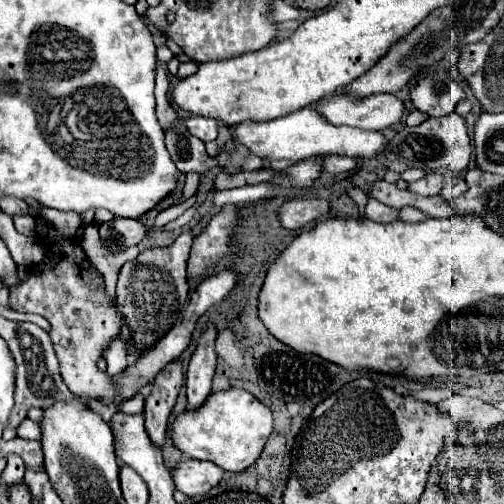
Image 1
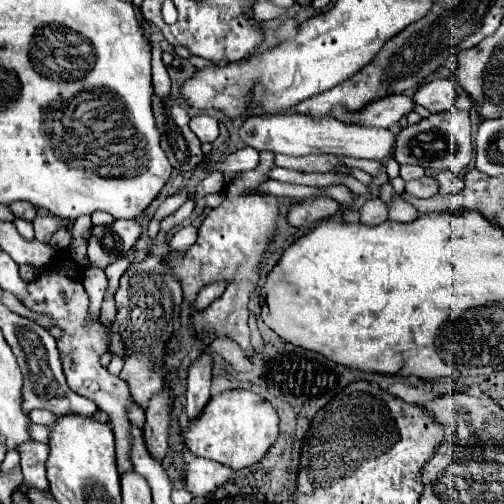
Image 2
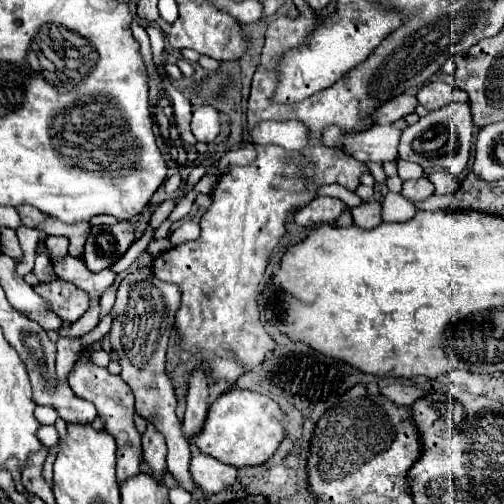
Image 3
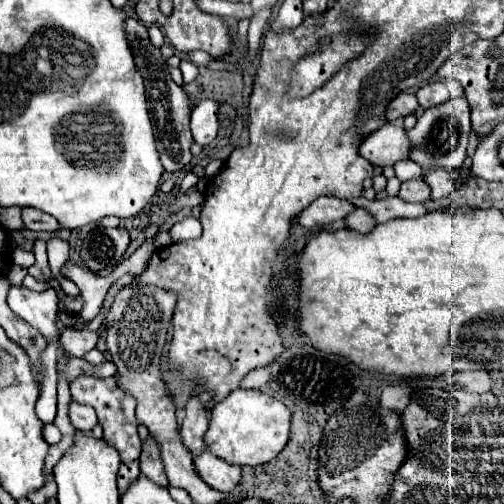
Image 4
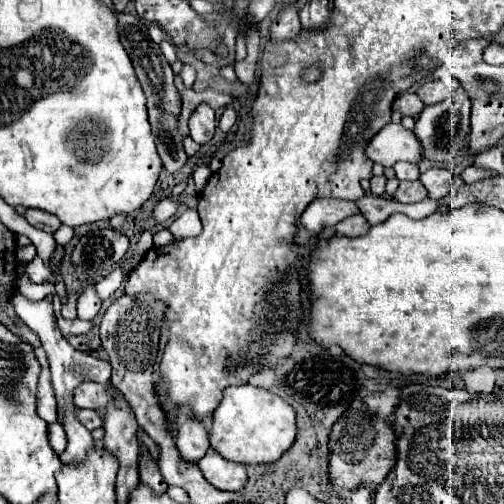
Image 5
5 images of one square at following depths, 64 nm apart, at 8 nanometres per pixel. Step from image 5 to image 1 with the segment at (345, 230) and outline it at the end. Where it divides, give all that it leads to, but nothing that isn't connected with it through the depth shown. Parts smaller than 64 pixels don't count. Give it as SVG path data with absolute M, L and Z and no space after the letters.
M368 198L366 218L374 220L374 222L394 222L394 220L398 220L398 216L400 216L400 210L390 208L390 206L386 206L386 204L380 204L380 202L374 200L374 198Z

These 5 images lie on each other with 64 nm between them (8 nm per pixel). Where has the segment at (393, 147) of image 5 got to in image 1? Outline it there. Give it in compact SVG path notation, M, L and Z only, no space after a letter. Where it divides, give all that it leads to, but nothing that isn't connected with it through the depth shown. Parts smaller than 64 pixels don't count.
M302 108L298 112L268 122L244 122L236 128L236 136L240 144L244 144L248 152L256 154L258 158L292 160L292 162L300 162L318 154L376 158L386 148L386 138L382 132L360 130L352 126L332 126L326 120L322 120L322 116L318 116L312 108Z

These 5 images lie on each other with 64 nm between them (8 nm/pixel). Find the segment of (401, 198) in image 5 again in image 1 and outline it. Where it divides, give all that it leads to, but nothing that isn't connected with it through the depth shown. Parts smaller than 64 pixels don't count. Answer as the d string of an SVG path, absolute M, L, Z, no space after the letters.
M432 172L432 174L426 174L422 180L416 180L408 186L412 192L420 194L420 196L434 196L434 194L440 194L440 190L444 188L444 174L440 172Z

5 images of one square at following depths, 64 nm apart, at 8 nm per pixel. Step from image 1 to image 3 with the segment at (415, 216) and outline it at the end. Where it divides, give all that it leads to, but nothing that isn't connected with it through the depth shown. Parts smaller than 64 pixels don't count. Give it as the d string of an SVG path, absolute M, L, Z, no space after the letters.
M388 192L384 202L382 202L382 220L384 222L408 222L414 218L416 206L406 200L402 194Z

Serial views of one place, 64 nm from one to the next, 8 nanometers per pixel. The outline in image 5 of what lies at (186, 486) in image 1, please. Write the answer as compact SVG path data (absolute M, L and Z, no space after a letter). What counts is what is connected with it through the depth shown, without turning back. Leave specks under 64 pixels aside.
M208 452L200 462L198 468L202 470L204 478L218 490L228 490L228 492L238 492L244 488L248 476L246 476L246 466L228 462L216 452Z

